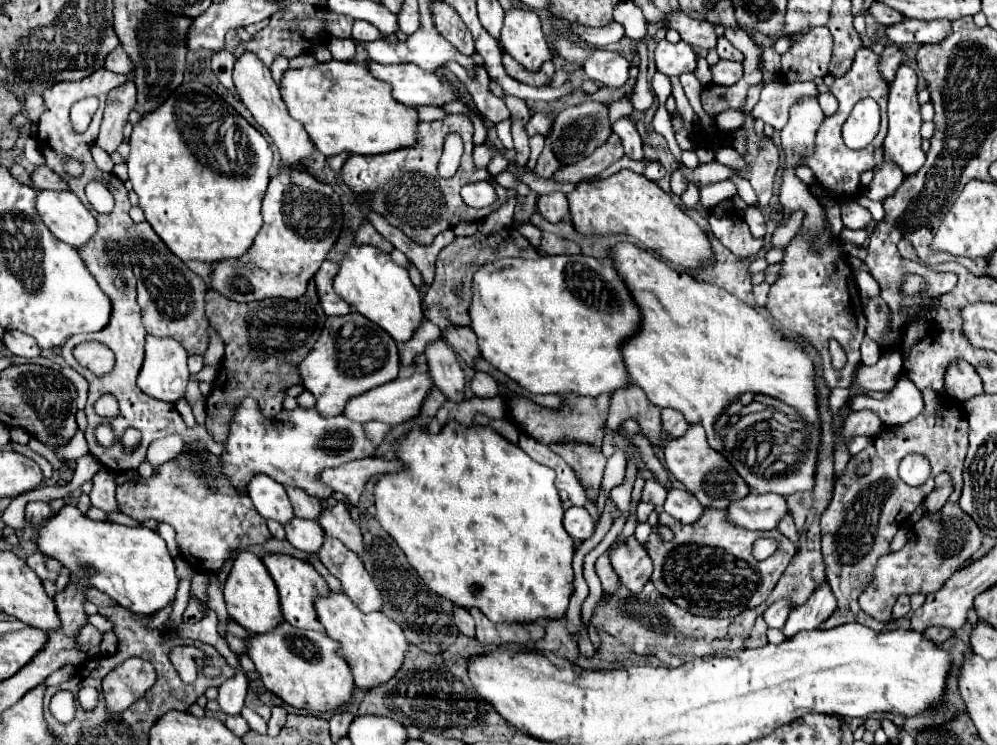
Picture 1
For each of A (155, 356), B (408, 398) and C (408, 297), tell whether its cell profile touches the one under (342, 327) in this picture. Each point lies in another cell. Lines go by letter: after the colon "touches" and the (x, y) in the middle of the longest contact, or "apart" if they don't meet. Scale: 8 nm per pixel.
A: apart
B: touches (366, 392)
C: touches (375, 324)

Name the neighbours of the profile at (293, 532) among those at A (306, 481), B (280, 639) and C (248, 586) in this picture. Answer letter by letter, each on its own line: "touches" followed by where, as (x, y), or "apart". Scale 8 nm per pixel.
A: apart
B: apart
C: apart

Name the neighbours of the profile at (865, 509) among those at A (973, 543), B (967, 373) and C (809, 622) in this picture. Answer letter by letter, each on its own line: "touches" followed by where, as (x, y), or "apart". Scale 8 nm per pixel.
A: touches (864, 590)
B: touches (953, 399)
C: touches (836, 602)

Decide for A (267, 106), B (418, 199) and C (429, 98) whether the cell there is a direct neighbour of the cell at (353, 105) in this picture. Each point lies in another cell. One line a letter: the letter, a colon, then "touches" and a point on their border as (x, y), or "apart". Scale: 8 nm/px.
A: touches (295, 118)
B: touches (390, 150)
C: touches (389, 86)

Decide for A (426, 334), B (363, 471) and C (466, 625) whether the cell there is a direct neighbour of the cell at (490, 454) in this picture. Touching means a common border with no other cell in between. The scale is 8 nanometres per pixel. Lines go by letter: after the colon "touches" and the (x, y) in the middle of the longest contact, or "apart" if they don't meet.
A: apart
B: touches (386, 472)
C: touches (460, 606)

